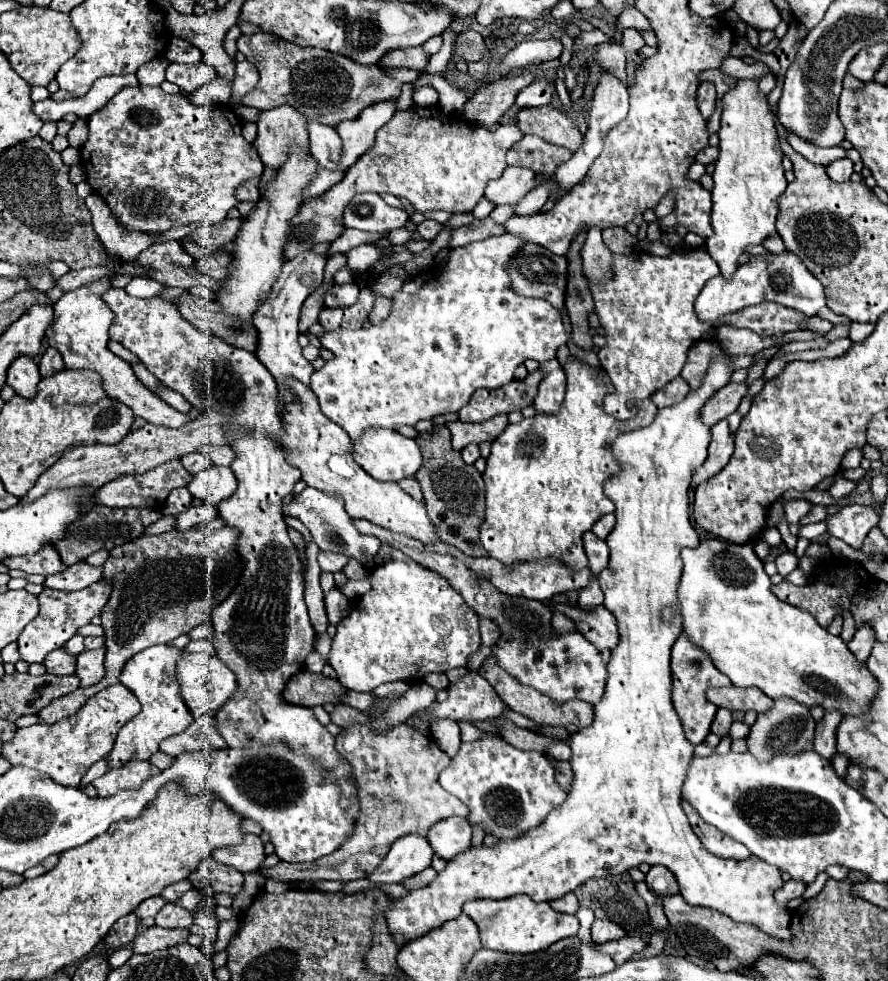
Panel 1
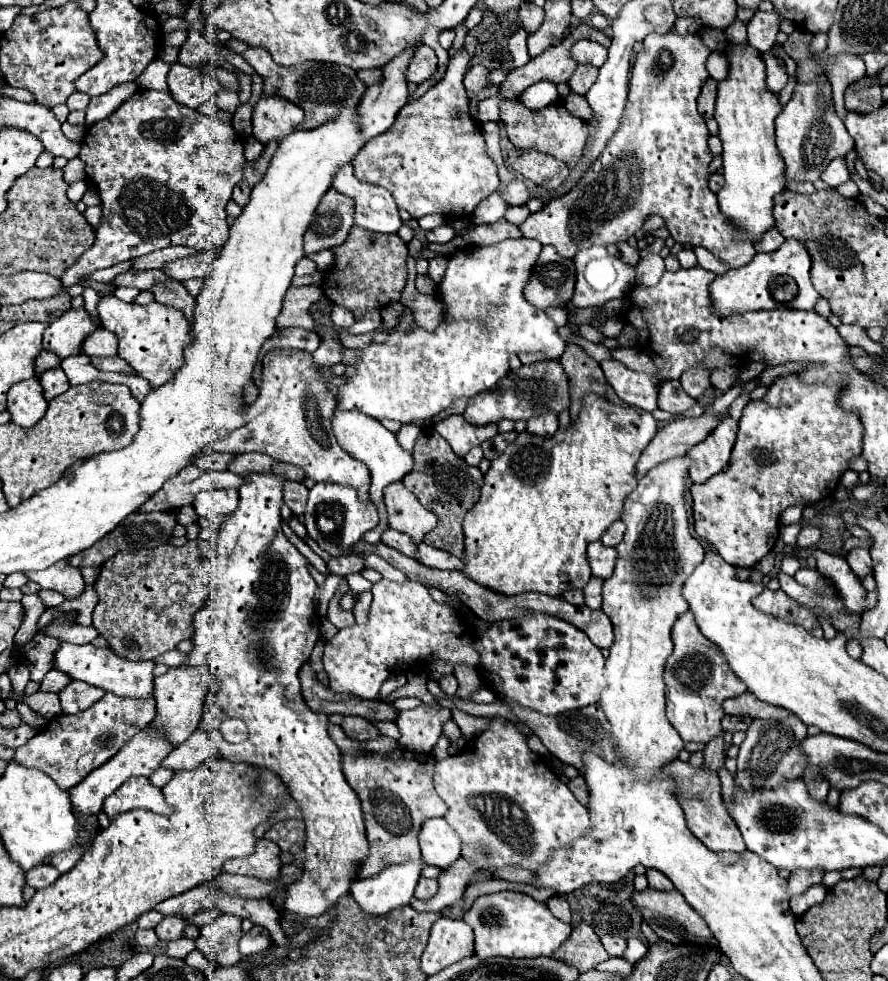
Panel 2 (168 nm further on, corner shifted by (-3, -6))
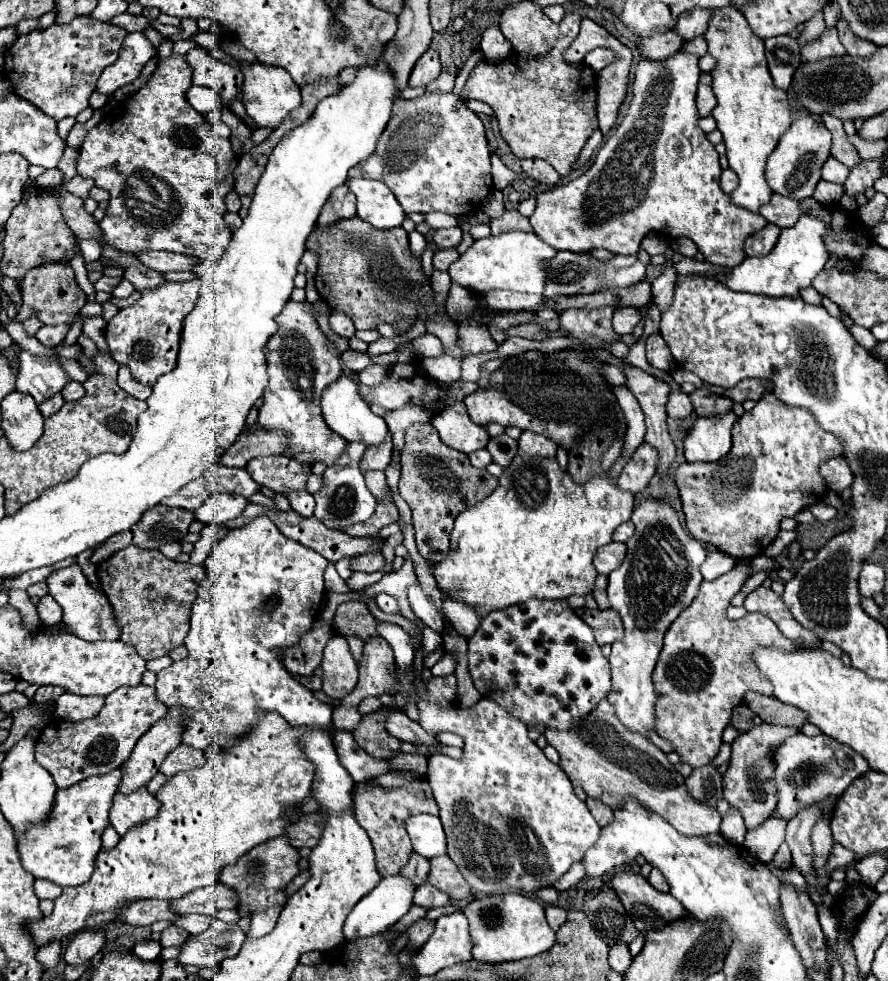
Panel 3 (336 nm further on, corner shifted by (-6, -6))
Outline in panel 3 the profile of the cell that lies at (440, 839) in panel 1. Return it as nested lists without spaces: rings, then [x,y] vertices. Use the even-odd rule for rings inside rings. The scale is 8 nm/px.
[[[414,814],[406,818],[404,826],[412,840],[414,850],[420,856],[432,858],[432,856],[446,854],[446,836],[444,836],[444,828],[438,816]]]

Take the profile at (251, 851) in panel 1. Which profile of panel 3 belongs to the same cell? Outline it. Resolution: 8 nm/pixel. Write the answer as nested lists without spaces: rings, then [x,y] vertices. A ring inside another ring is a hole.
[[[278,836],[264,844],[258,844],[256,848],[252,848],[244,856],[240,856],[240,860],[236,864],[226,866],[220,872],[218,882],[226,884],[228,888],[232,888],[236,892],[238,906],[246,906],[250,910],[250,914],[256,914],[256,912],[268,910],[272,906],[286,904],[286,886],[300,872],[298,860],[300,860],[298,848],[290,846],[286,836]]]

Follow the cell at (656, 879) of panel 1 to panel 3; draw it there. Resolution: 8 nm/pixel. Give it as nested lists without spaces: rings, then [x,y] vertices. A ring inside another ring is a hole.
[[[652,868],[650,876],[648,876],[648,882],[650,882],[650,884],[656,888],[656,890],[660,890],[660,892],[670,892],[668,882],[666,882],[666,878],[662,876],[662,872],[660,872],[658,868]]]

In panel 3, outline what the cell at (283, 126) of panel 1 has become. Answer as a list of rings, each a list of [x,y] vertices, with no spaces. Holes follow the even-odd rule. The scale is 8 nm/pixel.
[[[256,60],[256,62],[242,62],[240,70],[244,74],[242,104],[246,106],[248,116],[252,116],[258,126],[276,128],[288,116],[288,112],[300,106],[300,88],[294,84],[290,74],[282,66],[262,64]]]

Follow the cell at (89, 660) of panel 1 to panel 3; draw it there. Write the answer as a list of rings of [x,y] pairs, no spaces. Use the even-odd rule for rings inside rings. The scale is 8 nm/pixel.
[[[64,692],[56,700],[54,714],[56,718],[62,718],[68,722],[80,722],[86,718],[94,718],[102,706],[104,706],[102,696],[76,696],[76,694]]]

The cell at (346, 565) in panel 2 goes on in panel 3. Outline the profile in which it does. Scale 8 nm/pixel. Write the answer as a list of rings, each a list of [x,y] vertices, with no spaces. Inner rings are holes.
[[[368,552],[352,558],[350,566],[352,570],[360,570],[360,572],[378,572],[386,566],[386,558],[380,552]]]

